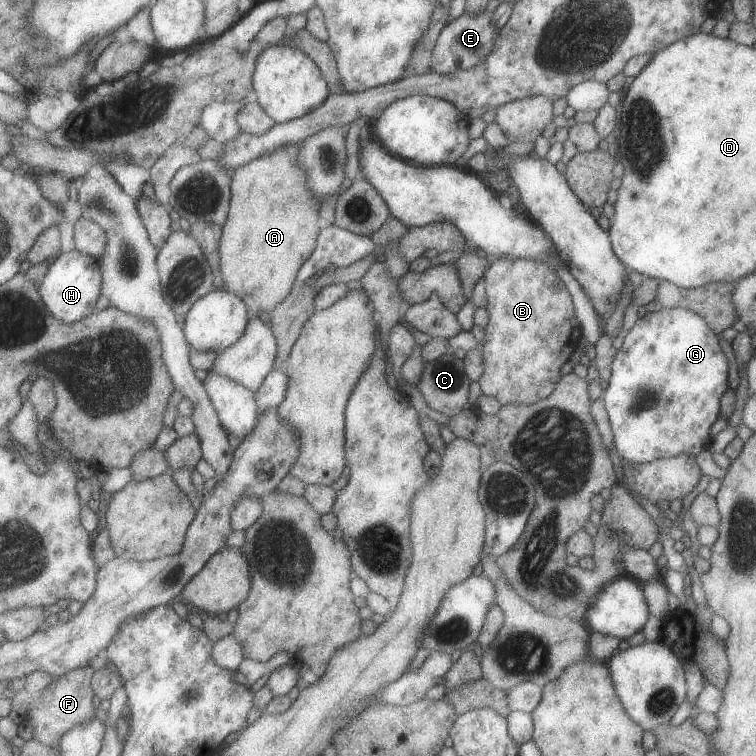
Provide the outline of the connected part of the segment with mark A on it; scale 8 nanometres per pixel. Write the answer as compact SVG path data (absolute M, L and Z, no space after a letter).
M304 141L282 146L268 156L262 156L248 166L233 172L233 203L228 223L222 236L222 271L224 286L228 292L242 296L249 305L250 316L272 316L278 306L288 299L298 284L298 276L304 264L314 255L322 233L320 212L322 204L310 188L308 172L298 164Z

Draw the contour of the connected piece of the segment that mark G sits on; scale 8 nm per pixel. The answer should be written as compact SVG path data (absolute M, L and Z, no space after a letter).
M657 307L654 312L648 312L645 316L638 319L636 324L634 324L634 328L626 334L622 348L617 350L610 372L608 388L605 390L602 400L613 431L614 446L622 461L630 462L630 464L650 463L654 460L677 455L699 456L700 453L708 449L711 443L710 428L721 416L720 399L729 390L729 372L728 358L726 358L726 354L722 352L720 340L718 336L712 332L712 328L702 320L702 316L698 316L696 312L680 307Z

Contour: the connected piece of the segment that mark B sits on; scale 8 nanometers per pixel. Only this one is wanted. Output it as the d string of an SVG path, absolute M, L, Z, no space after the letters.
M500 258L489 261L483 275L486 282L488 324L486 337L481 342L484 372L480 376L480 387L486 400L496 400L501 406L520 404L530 406L544 400L556 389L562 374L561 368L570 360L582 342L572 296L564 282L549 263L522 258Z

